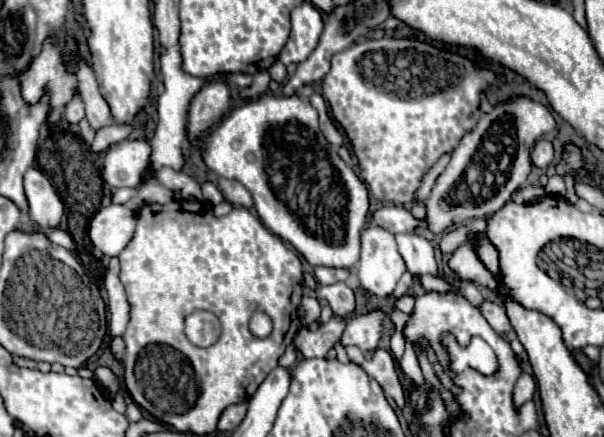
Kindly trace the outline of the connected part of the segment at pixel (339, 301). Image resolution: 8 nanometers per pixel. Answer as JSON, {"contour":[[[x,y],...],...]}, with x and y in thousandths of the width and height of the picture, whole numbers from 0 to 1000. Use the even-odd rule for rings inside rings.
{"contour":[[[558,645],[548,654],[525,654],[522,664],[505,659],[505,673],[522,682],[538,682],[555,723],[581,723],[588,714],[588,673],[571,645]]]}

